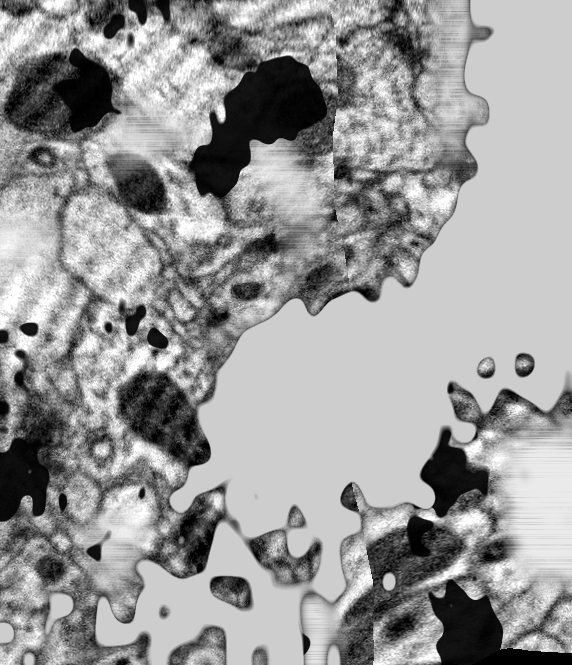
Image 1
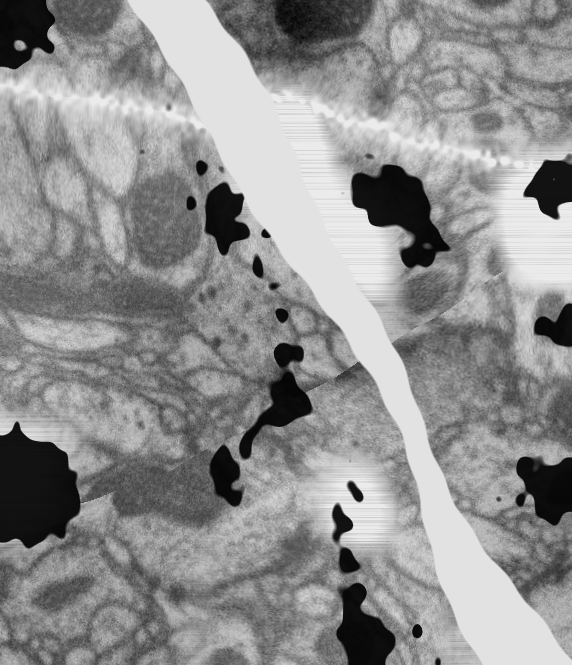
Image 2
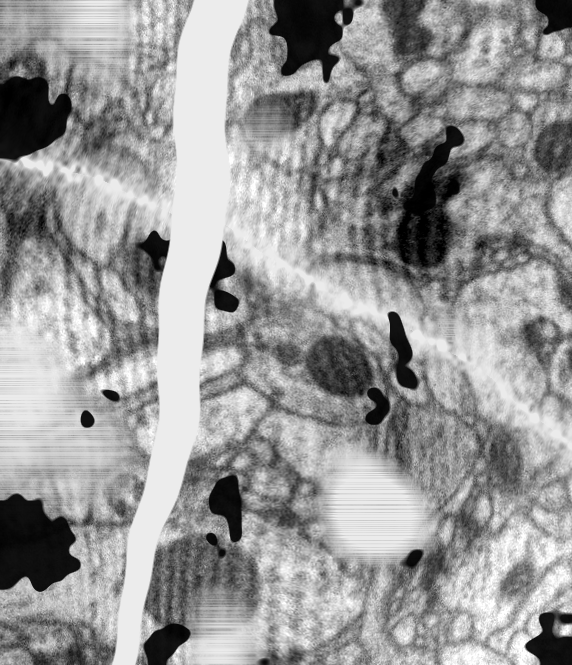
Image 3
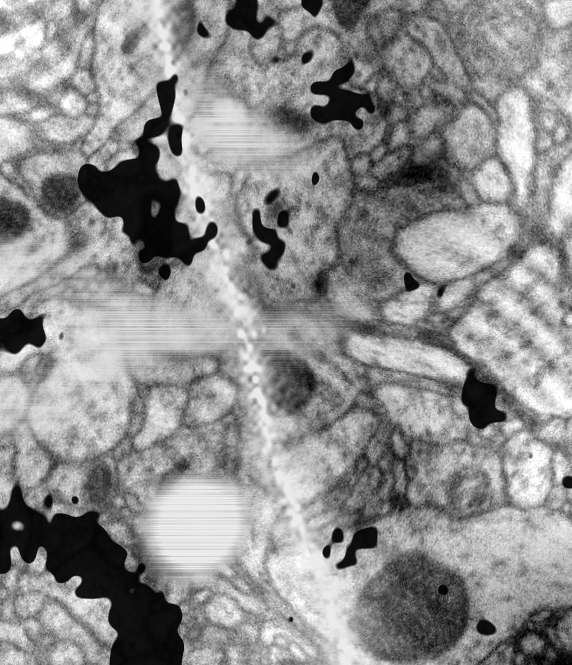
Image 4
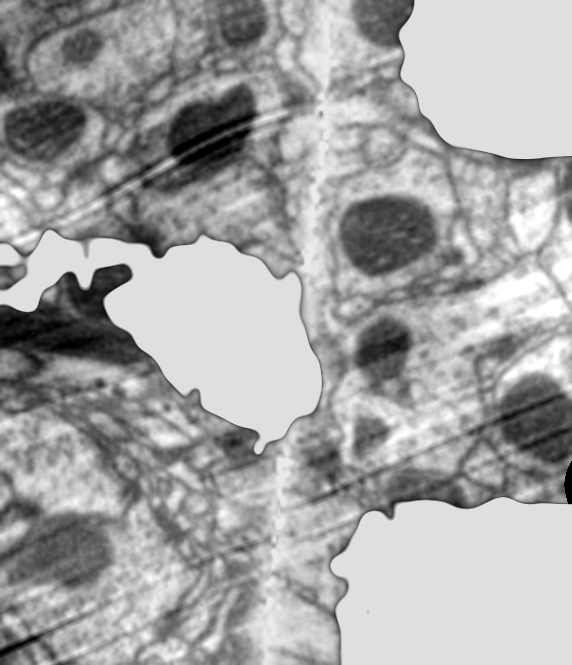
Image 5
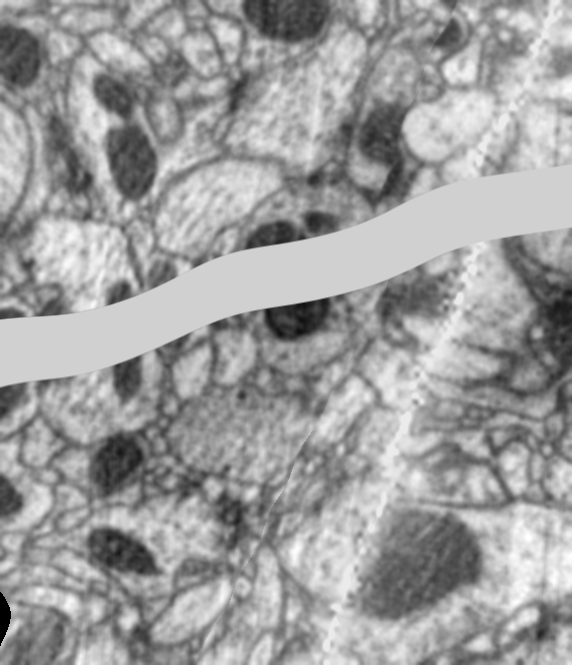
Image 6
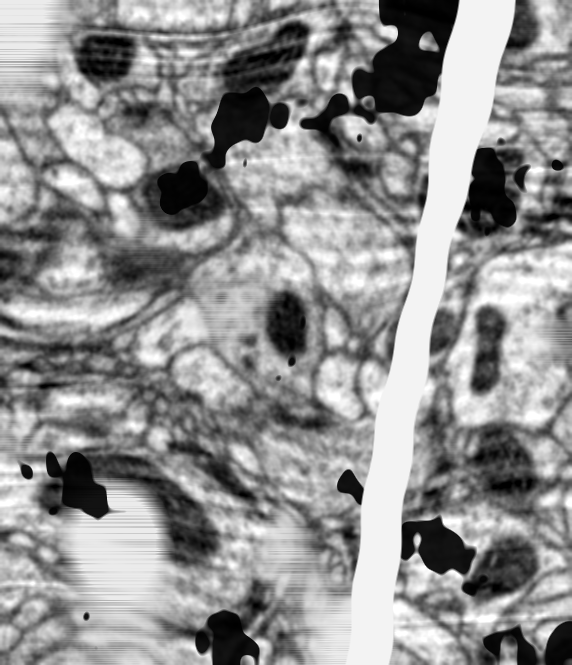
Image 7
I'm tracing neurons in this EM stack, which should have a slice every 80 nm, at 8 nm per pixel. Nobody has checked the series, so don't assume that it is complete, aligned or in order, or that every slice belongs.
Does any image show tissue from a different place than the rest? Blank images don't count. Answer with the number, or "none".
1

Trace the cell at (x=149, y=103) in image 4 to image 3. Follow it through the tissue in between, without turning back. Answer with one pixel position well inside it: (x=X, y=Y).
(x=474, y=104)

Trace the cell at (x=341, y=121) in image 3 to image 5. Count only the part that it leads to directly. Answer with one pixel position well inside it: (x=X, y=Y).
(x=297, y=135)

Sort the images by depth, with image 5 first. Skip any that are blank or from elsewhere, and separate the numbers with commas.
5, 2, 7, 6, 3, 4

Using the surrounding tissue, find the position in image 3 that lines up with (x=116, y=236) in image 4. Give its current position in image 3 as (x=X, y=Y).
(x=468, y=216)

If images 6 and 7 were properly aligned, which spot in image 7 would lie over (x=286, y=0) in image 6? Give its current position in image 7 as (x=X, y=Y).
(x=265, y=50)

